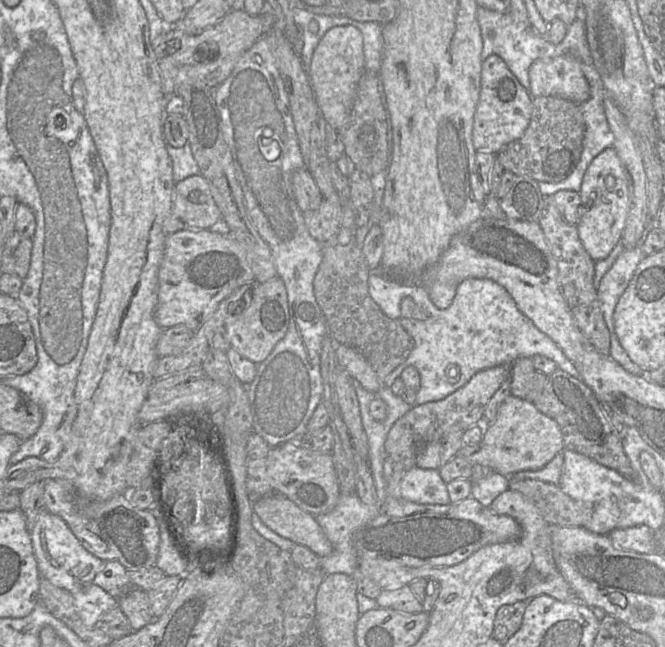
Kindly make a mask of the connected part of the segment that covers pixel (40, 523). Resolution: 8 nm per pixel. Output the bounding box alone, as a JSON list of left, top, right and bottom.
[28,509,118,626]

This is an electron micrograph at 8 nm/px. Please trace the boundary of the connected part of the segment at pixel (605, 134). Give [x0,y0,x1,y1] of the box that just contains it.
[538,99,613,196]

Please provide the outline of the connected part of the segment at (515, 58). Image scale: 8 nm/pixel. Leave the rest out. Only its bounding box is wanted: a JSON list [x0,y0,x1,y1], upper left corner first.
[477,8,566,90]

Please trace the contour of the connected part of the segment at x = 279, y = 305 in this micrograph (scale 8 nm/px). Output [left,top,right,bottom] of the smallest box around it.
[224,276,291,365]

